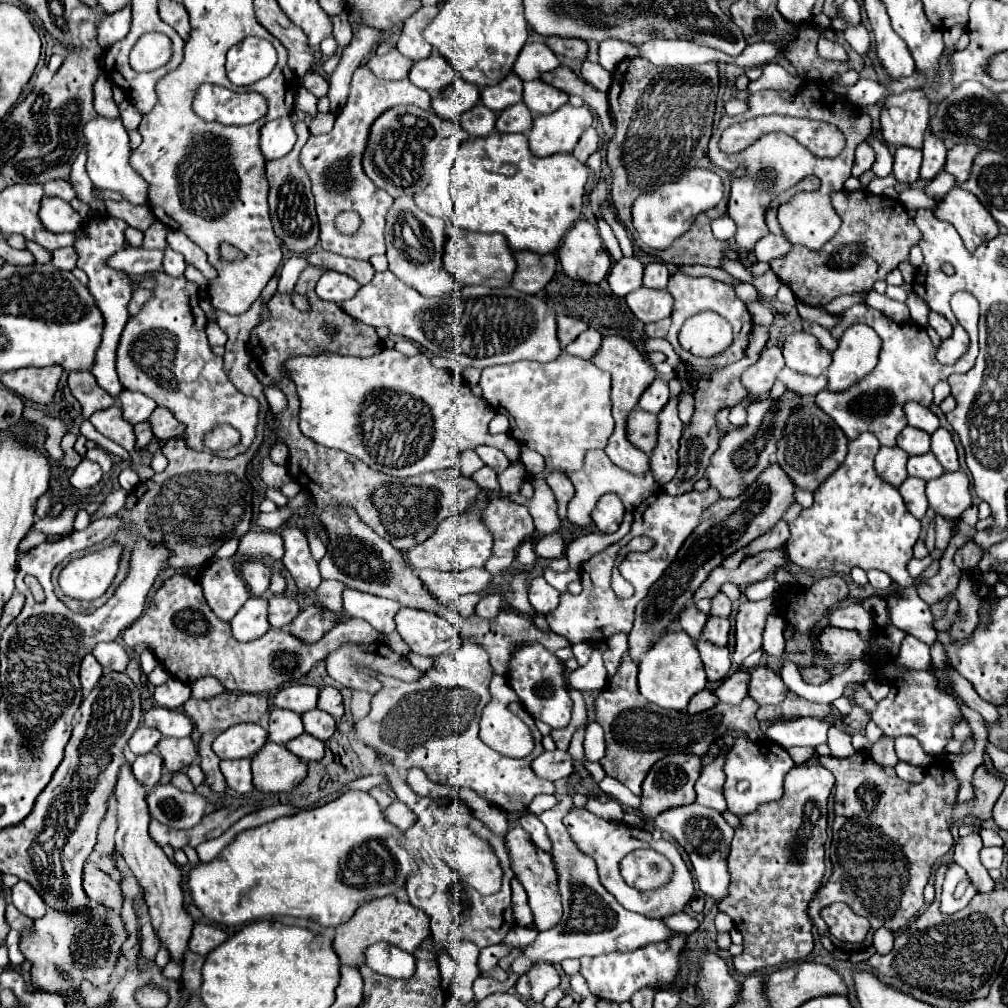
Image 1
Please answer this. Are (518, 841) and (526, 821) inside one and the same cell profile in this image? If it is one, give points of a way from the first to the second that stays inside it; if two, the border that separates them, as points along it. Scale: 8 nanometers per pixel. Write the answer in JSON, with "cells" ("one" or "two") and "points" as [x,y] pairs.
{"cells":"two","points":[[516,822],[524,829],[524,832],[528,833],[528,836],[531,836],[536,848],[552,855]]}

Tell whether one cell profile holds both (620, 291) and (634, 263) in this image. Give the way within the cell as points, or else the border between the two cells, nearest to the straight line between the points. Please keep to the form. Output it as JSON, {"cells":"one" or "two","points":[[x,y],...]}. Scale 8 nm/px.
{"cells":"one","points":[[620,290]]}

